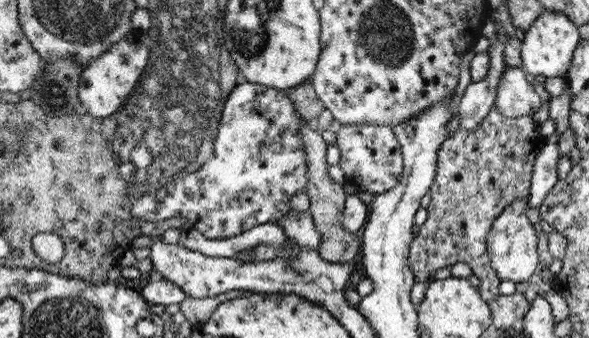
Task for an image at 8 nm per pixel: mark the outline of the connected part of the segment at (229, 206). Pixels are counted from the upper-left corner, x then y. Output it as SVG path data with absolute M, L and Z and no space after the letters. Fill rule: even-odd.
M245 82L232 91L224 107L224 123L220 123L220 139L216 140L216 159L212 158L195 174L186 175L162 186L151 197L133 203L132 215L153 224L172 217L187 219L181 229L197 229L206 239L224 239L243 234L254 226L275 222L290 210L290 199L310 182L307 152L303 147L303 117L294 101L283 90L258 83Z

